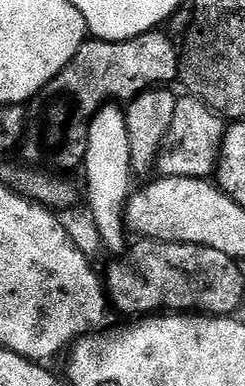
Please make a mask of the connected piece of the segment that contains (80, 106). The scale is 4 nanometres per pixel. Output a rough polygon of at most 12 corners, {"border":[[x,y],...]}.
{"border":[[156,29],[88,38],[29,103],[21,152],[77,172],[91,119],[180,78]]}

